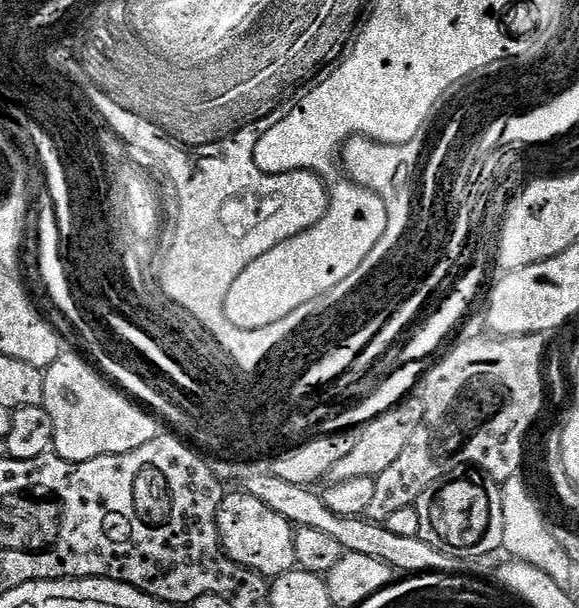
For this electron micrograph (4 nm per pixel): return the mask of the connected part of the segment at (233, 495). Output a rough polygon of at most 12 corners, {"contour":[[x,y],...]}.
{"contour":[[243,490],[216,521],[235,564],[265,578],[297,567],[296,528]]}

